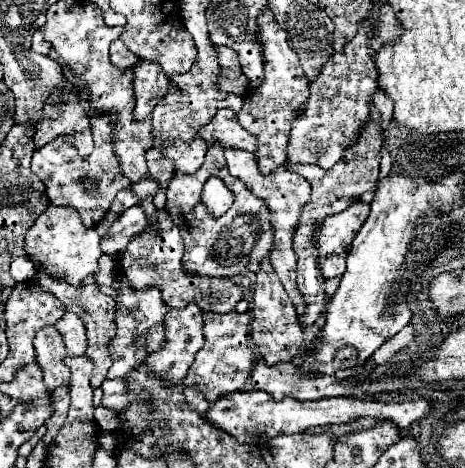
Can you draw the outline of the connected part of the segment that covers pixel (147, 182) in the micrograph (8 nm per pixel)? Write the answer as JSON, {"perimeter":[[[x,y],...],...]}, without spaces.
{"perimeter":[[[144,178],[138,184],[132,184],[132,190],[138,198],[150,196],[150,194],[154,196],[154,192],[158,192],[158,184],[154,184],[154,178]]]}

